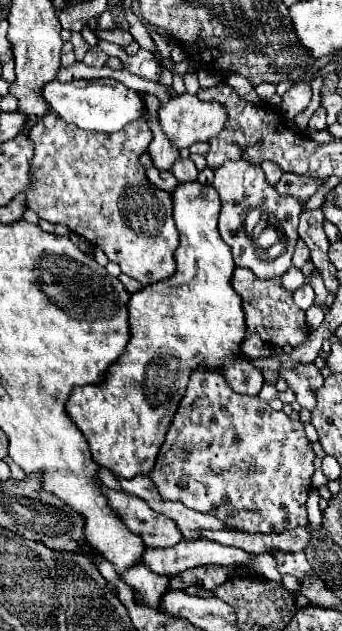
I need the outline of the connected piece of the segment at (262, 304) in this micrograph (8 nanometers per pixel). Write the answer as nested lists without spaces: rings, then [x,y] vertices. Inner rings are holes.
[[[236,267],[234,275],[232,275],[232,287],[242,297],[248,331],[258,333],[264,339],[264,343],[278,345],[278,347],[284,347],[284,345],[298,347],[310,337],[310,333],[306,331],[308,325],[306,325],[304,311],[294,303],[292,291],[284,289],[280,279],[260,281],[254,273],[250,273],[250,269]]]

